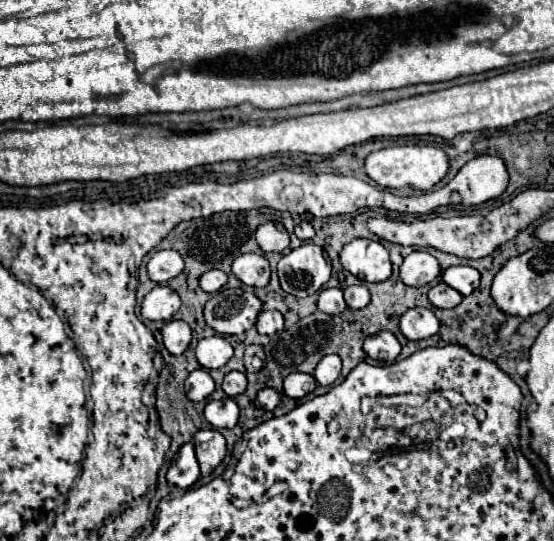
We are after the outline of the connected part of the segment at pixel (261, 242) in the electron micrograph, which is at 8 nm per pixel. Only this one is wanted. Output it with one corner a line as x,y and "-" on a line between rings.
264,222
256,230
256,242
262,252
284,252
290,244
290,236
282,224

